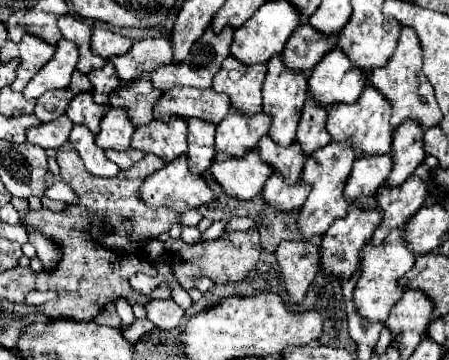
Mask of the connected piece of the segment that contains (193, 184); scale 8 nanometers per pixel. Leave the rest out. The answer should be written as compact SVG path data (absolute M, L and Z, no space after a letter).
M179 156L145 178L139 188L139 198L153 210L167 206L175 212L185 212L211 202L213 192L201 176L189 172L187 158Z

